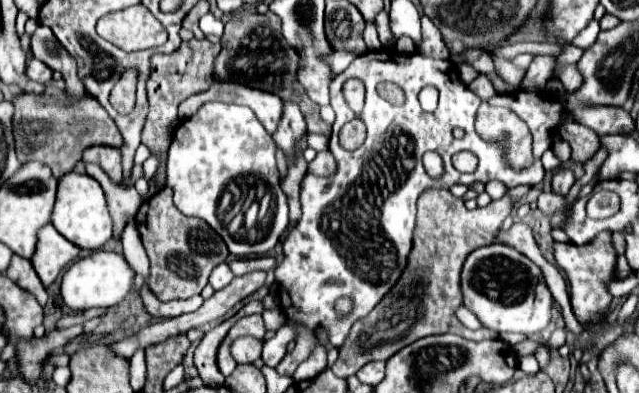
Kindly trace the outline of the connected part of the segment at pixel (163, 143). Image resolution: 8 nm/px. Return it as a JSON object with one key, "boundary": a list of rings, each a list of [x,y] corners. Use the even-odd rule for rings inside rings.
{"boundary":[[[188,40],[182,42],[180,48],[172,54],[156,54],[156,58],[152,58],[152,74],[148,78],[148,102],[150,102],[150,112],[146,116],[146,124],[142,128],[142,144],[146,144],[150,148],[150,152],[154,156],[160,158],[160,166],[156,170],[156,188],[160,190],[166,184],[166,170],[164,170],[164,162],[168,156],[168,148],[172,142],[170,136],[170,126],[174,122],[178,122],[178,106],[180,102],[184,102],[188,96],[192,94],[200,94],[204,90],[210,88],[212,84],[212,64],[214,58],[220,52],[220,42],[210,42],[210,40]]]}

